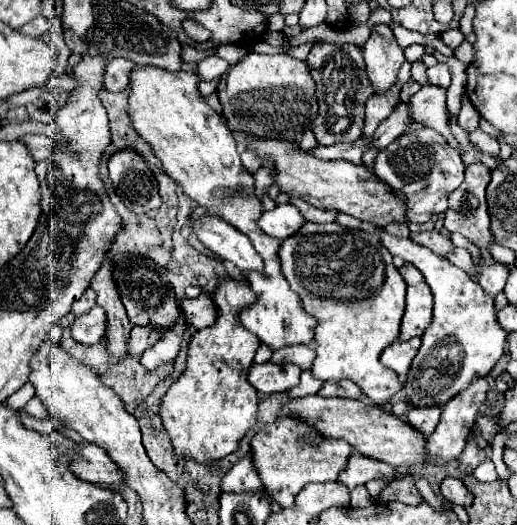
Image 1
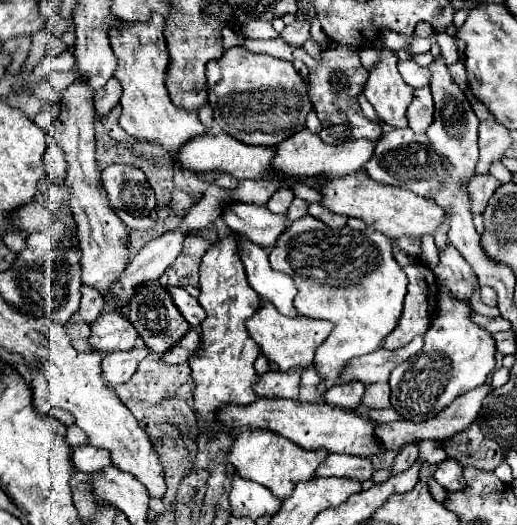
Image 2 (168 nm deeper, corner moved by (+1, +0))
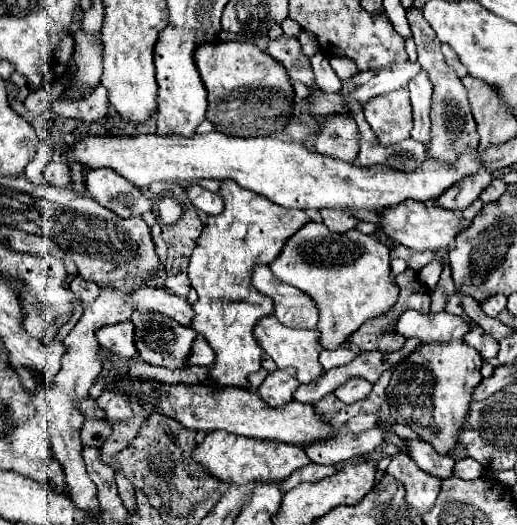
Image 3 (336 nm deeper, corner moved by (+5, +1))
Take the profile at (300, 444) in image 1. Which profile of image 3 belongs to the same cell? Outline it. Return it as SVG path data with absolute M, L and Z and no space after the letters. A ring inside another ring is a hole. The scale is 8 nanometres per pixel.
M225 430L209 432L205 440L195 446L193 460L213 478L227 484L247 484L249 480L281 482L293 470L309 464L309 458L305 456L305 450L301 446L285 444L285 442L269 442L269 440L263 442L245 436L231 436Z

